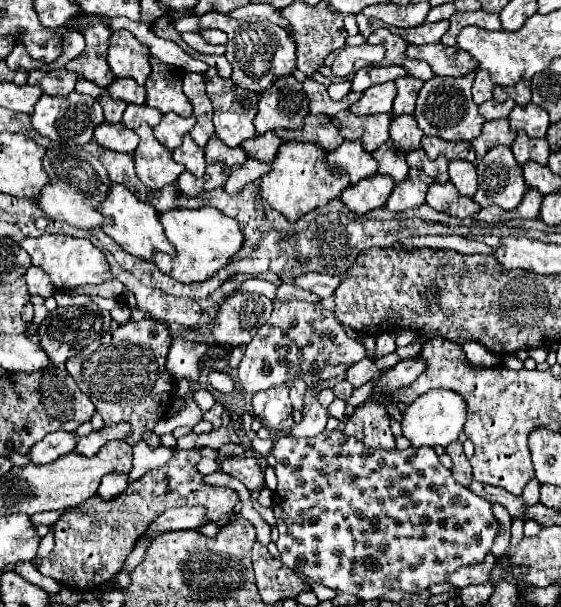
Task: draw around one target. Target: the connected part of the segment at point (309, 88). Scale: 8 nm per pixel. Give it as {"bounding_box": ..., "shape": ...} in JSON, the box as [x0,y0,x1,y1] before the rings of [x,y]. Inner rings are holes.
{"bounding_box":[302,77,360,117],"shape":[[[306,77],[306,79],[302,81],[302,87],[304,87],[304,93],[306,93],[308,101],[310,101],[310,105],[308,105],[308,107],[310,107],[310,115],[318,115],[318,113],[322,113],[322,115],[334,117],[336,113],[340,113],[340,111],[352,107],[352,105],[360,99],[360,93],[350,91],[344,99],[340,99],[340,101],[332,101],[332,99],[328,97],[326,87],[324,87],[322,83],[314,81],[312,77]]]}

